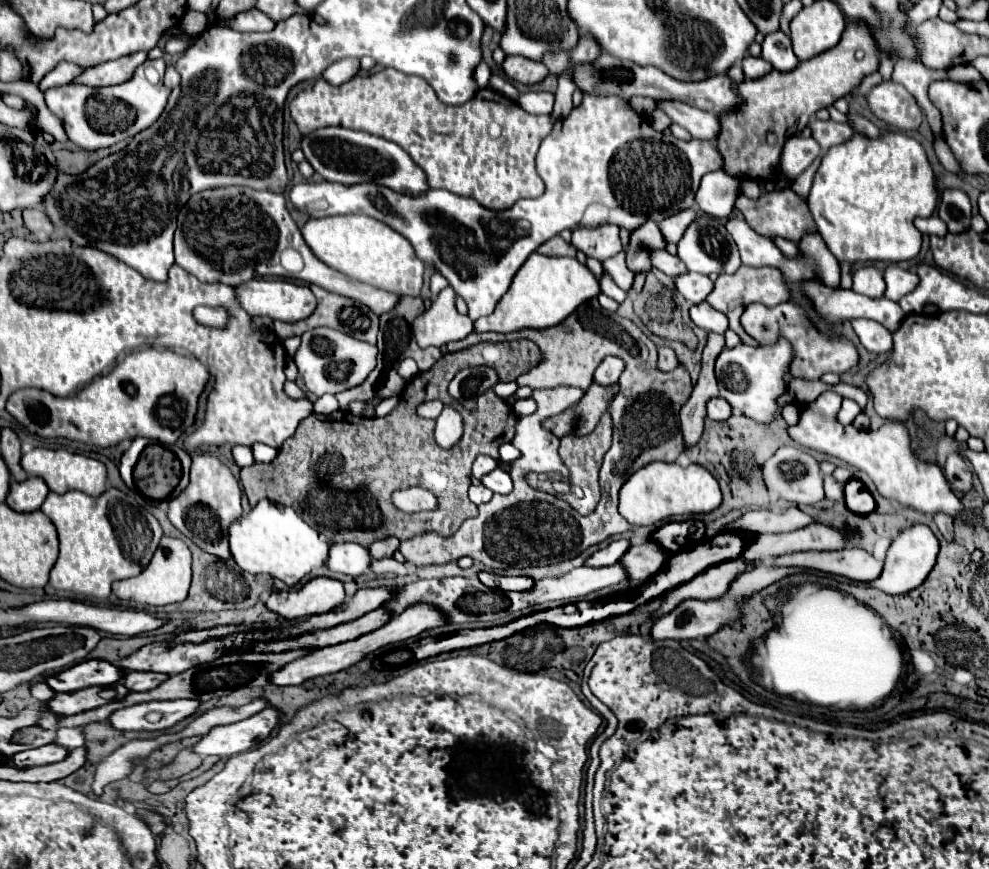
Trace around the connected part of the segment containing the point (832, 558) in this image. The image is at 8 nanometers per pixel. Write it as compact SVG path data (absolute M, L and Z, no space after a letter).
M845 548L835 552L795 552L777 556L773 560L775 566L801 566L813 568L819 572L845 576L853 582L871 582L881 576L883 560L875 560L863 548Z

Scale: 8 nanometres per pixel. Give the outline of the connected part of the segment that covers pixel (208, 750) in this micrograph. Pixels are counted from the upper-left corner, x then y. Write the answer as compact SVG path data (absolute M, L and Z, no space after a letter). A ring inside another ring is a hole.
M267 706L263 712L225 726L215 726L209 734L205 734L191 750L199 756L219 756L229 758L233 754L245 752L257 742L265 740L273 726L279 722L279 712Z

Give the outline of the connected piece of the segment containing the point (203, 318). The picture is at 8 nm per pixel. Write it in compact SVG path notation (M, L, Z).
M197 306L193 310L193 318L201 324L201 326L213 326L217 330L223 330L229 324L229 312L225 312L223 308L211 308L211 306Z

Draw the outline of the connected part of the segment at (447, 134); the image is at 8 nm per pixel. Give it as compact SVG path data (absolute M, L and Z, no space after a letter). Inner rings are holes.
M385 68L369 76L353 76L341 86L331 86L323 78L317 78L313 86L303 88L291 100L289 112L297 122L301 134L309 134L309 130L315 130L317 126L341 126L389 138L397 142L415 160L417 166L421 166L427 176L429 188L443 188L457 196L473 198L489 210L507 210L517 200L537 198L545 192L545 184L535 172L535 154L541 140L550 134L553 120L550 115L527 114L515 100L511 102L509 98L497 94L493 88L483 88L481 92L481 96L461 106L445 106L443 102L439 102L435 90L423 78Z

